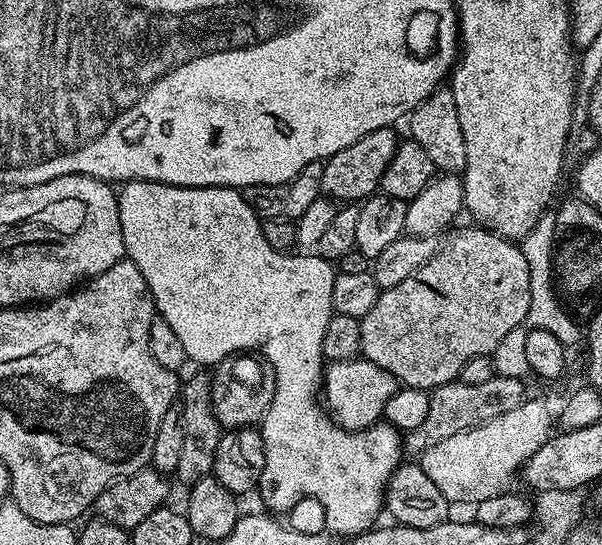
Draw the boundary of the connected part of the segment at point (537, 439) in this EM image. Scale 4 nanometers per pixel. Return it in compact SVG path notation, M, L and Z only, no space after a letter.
M521 401L518 408L498 416L494 420L484 422L480 426L470 428L466 432L458 432L442 444L434 444L426 453L419 455L418 464L445 492L464 490L468 482L464 474L472 474L473 503L490 500L490 496L509 493L513 489L512 481L524 469L524 462L546 444L553 433L554 418L540 402Z

